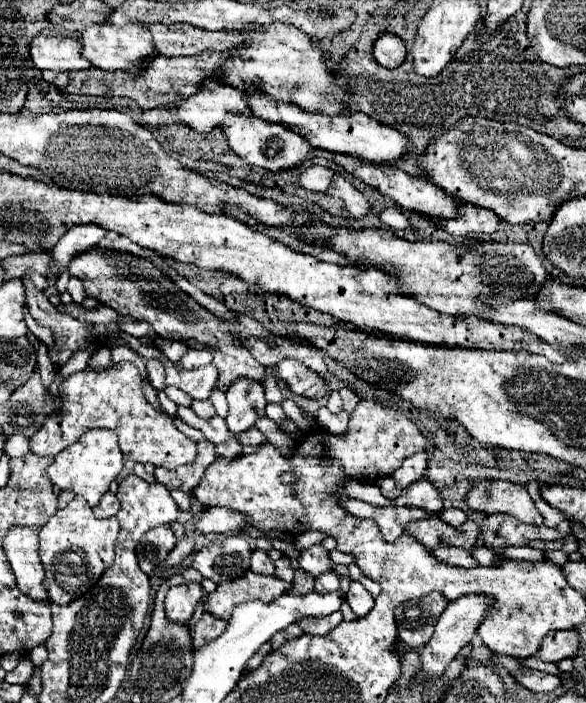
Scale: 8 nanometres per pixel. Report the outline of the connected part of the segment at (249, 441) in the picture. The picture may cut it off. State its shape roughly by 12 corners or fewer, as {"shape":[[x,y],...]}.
{"shape":[[256,427],[240,435],[244,445],[262,445],[266,439]]}

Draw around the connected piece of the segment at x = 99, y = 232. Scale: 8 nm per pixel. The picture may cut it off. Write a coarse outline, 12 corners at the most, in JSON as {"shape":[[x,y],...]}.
{"shape":[[86,223],[72,227],[52,249],[58,271],[78,251],[94,247],[106,231]]}

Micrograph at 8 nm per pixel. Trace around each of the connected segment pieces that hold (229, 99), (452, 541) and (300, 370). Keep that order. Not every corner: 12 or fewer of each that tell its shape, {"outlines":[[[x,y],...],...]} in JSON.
{"outlines":[[[206,81],[176,115],[198,133],[254,115],[244,91]],[[440,517],[406,527],[424,547],[472,549],[476,525],[450,527]],[[294,359],[276,371],[294,395],[322,399],[330,393],[322,375]]]}

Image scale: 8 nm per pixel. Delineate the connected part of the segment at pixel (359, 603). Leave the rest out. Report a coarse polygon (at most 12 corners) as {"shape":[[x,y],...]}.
{"shape":[[358,581],[346,601],[358,617],[374,607],[374,597]]}

